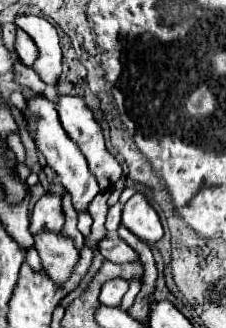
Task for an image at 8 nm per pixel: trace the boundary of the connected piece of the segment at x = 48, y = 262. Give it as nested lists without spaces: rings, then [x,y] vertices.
[[[40,232],[34,236],[34,246],[40,254],[42,268],[56,282],[64,282],[78,262],[78,250],[72,240],[54,232]]]

